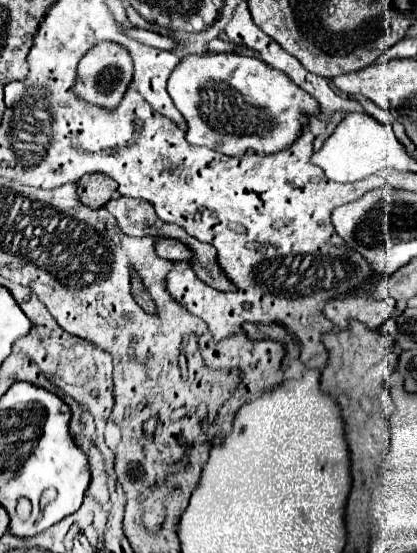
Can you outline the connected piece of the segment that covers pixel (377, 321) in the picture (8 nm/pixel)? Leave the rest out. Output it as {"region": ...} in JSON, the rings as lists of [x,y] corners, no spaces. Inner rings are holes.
{"region":[[[347,296],[343,300],[331,300],[323,308],[323,316],[329,318],[339,330],[349,328],[349,320],[359,320],[371,330],[381,330],[395,310],[395,300],[373,300],[369,296]]]}

